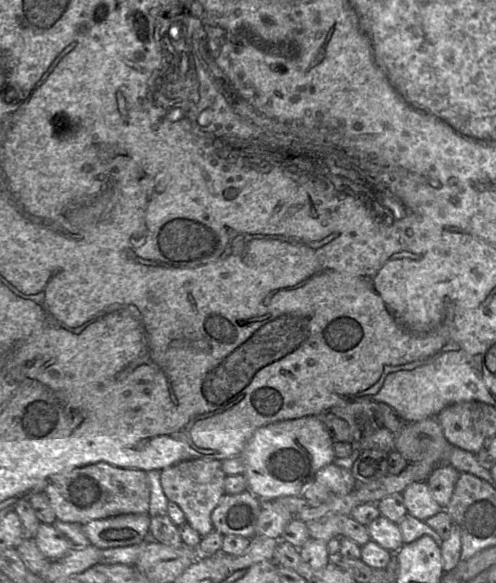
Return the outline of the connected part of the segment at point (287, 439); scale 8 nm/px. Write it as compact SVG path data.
M319 416L283 420L258 428L239 455L248 490L260 500L299 496L318 470L333 463L333 440Z

